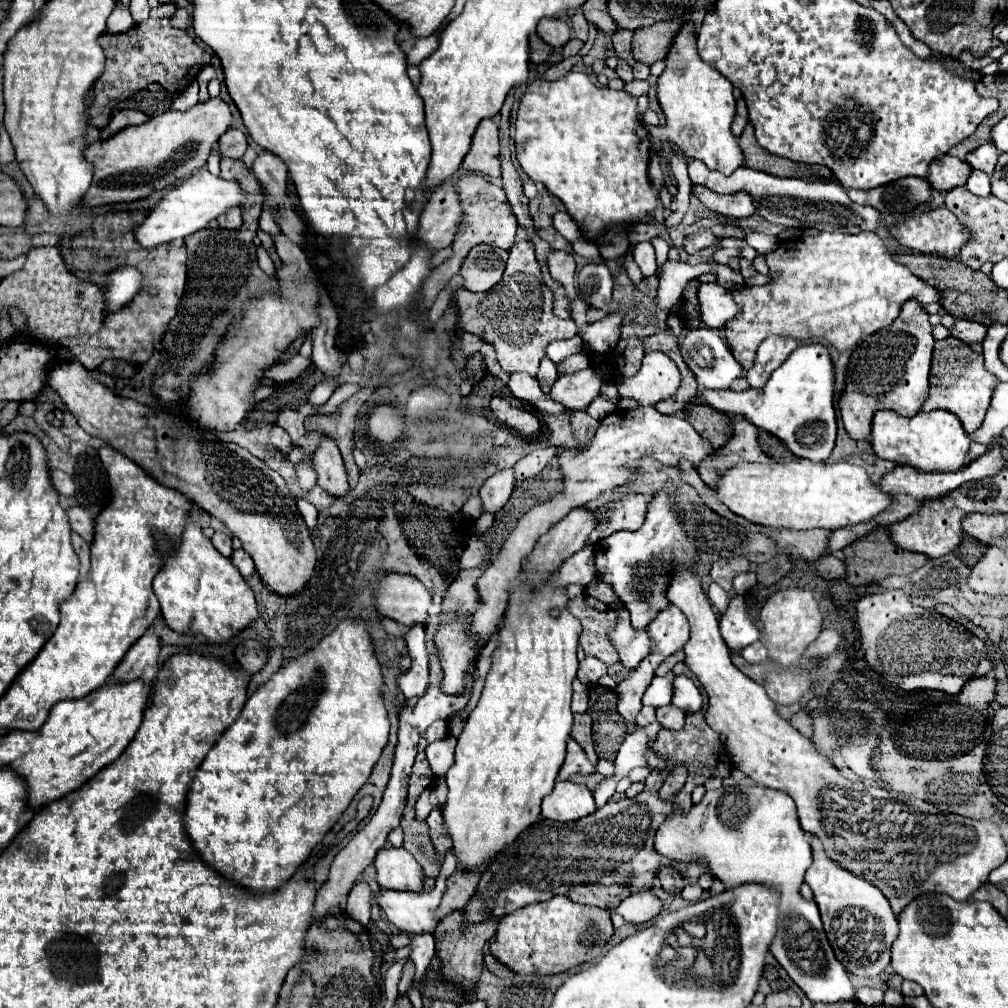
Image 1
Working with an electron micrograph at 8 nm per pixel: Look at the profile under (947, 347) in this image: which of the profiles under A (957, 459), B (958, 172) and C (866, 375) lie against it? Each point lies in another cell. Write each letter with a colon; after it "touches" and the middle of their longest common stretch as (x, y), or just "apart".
A: touches (950, 413)
B: apart
C: touches (928, 376)

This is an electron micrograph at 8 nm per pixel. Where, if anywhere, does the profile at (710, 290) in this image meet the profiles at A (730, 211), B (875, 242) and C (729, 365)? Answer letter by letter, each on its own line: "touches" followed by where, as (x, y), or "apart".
A: apart
B: touches (737, 309)
C: touches (708, 327)

